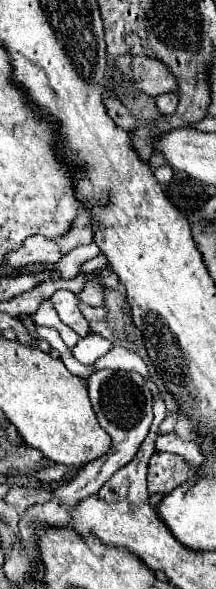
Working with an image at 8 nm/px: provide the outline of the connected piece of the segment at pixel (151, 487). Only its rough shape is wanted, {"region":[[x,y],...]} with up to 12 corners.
{"region":[[171,452],[149,460],[147,490],[167,496],[199,468]]}

